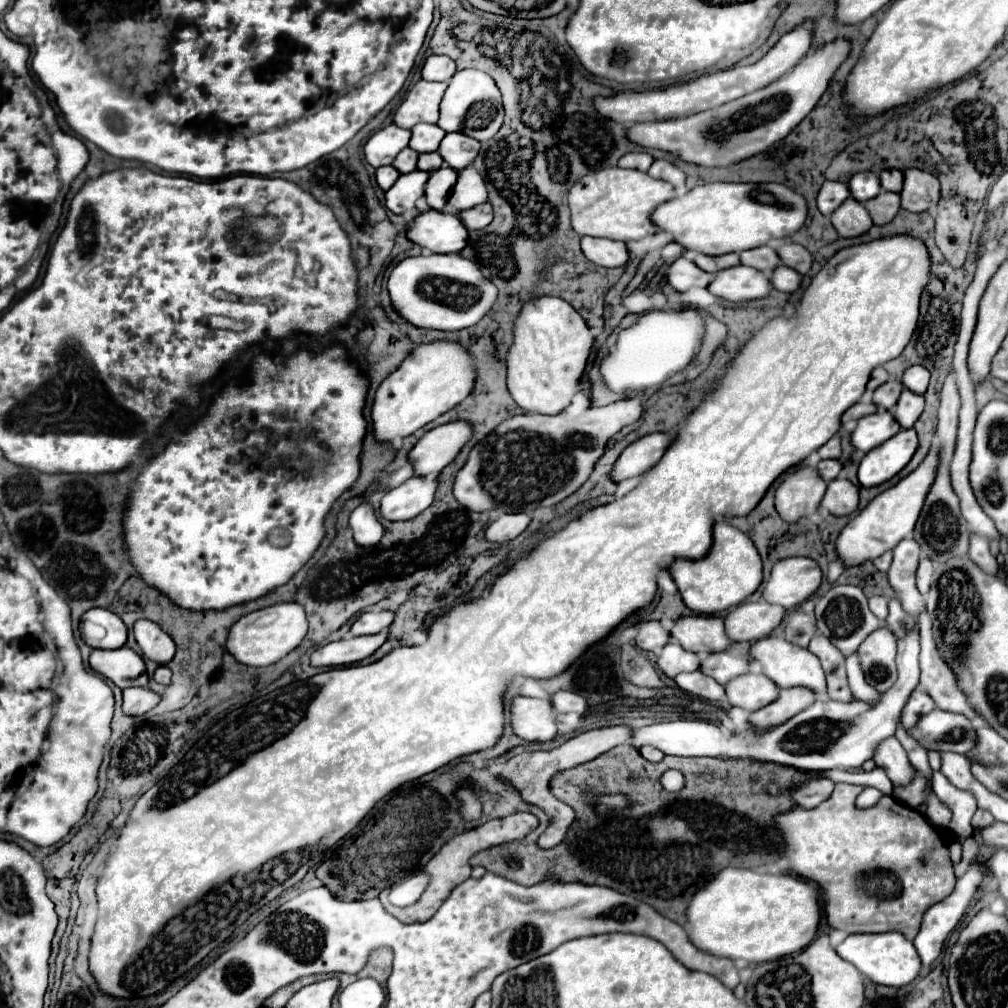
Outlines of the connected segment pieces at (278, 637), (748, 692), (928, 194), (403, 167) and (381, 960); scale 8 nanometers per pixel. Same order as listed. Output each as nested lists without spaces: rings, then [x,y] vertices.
[[[298,602],[276,604],[242,616],[242,620],[238,620],[238,624],[234,624],[234,628],[230,630],[226,650],[246,666],[272,666],[288,652],[292,652],[304,640],[306,634],[308,620],[304,608]]]
[[[746,674],[726,684],[726,696],[732,706],[740,706],[748,712],[756,712],[780,696],[780,688],[762,674]]]
[[[908,168],[904,170],[904,188],[900,196],[902,196],[902,208],[908,212],[934,210],[940,198],[940,182],[934,174],[926,170]]]
[[[404,148],[396,160],[394,160],[394,168],[400,172],[400,174],[406,174],[406,172],[414,172],[416,170],[416,164],[418,164],[418,152],[414,152],[412,148]]]
[[[376,948],[376,950],[368,956],[366,966],[364,966],[358,974],[334,974],[334,976],[344,978],[344,986],[348,986],[348,984],[354,982],[354,980],[360,980],[360,978],[370,976],[370,978],[378,980],[378,982],[386,988],[386,980],[388,980],[388,976],[392,974],[392,958],[394,958],[394,954],[392,954],[390,948]]]

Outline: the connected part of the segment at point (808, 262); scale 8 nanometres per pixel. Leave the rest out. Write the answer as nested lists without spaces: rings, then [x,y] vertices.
[[[784,244],[784,246],[776,248],[776,252],[784,266],[794,268],[800,274],[806,274],[812,266],[812,254],[800,244]]]

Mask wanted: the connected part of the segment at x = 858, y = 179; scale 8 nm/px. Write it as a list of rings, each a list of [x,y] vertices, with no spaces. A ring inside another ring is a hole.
[[[858,172],[850,178],[848,182],[848,188],[852,192],[852,198],[858,200],[858,202],[866,202],[874,196],[880,194],[880,180],[874,172]]]

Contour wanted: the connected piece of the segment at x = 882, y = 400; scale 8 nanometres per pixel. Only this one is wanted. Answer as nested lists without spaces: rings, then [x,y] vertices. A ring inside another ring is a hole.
[[[888,380],[886,384],[882,384],[880,388],[874,390],[874,398],[872,402],[880,408],[886,408],[890,410],[896,402],[898,402],[898,396],[902,392],[902,384],[898,380]]]

